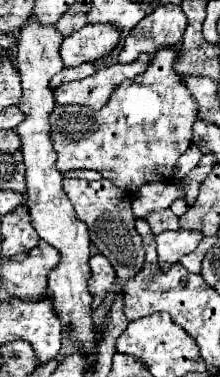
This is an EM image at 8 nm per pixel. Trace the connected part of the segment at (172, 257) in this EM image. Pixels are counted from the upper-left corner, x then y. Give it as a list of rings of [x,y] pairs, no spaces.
[[[165,230],[157,236],[157,252],[159,252],[159,268],[163,272],[169,270],[171,264],[179,262],[181,256],[193,252],[201,242],[203,234],[195,230]]]

